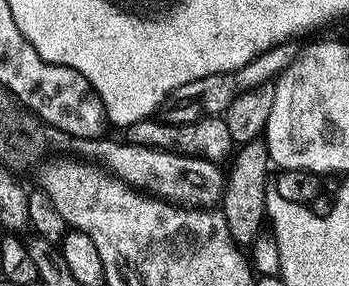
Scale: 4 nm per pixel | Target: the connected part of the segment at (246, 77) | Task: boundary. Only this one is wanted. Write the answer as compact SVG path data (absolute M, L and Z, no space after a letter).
M294 40L281 42L260 52L252 60L248 60L248 64L236 68L234 72L216 72L212 76L204 76L200 80L192 80L192 84L176 88L161 107L161 117L174 124L188 124L207 116L225 115L228 104L232 104L236 96L244 96L244 92L252 92L252 88L260 88L265 82L274 82L278 75L297 60L300 46L296 43Z

